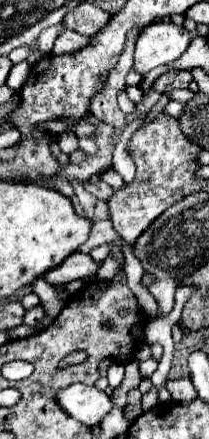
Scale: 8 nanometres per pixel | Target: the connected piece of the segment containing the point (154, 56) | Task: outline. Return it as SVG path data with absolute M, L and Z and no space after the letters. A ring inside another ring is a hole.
M155 21L137 39L133 69L147 75L151 69L179 59L189 43L191 33L185 27L171 21Z

